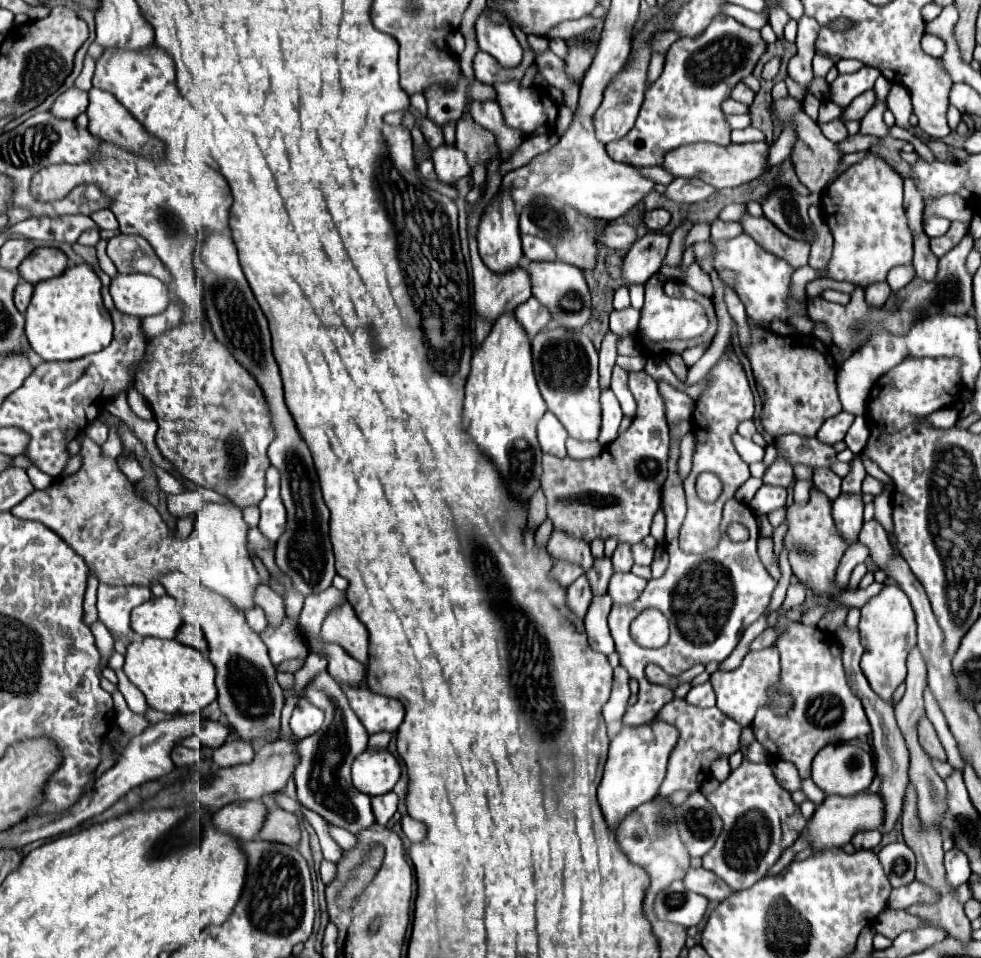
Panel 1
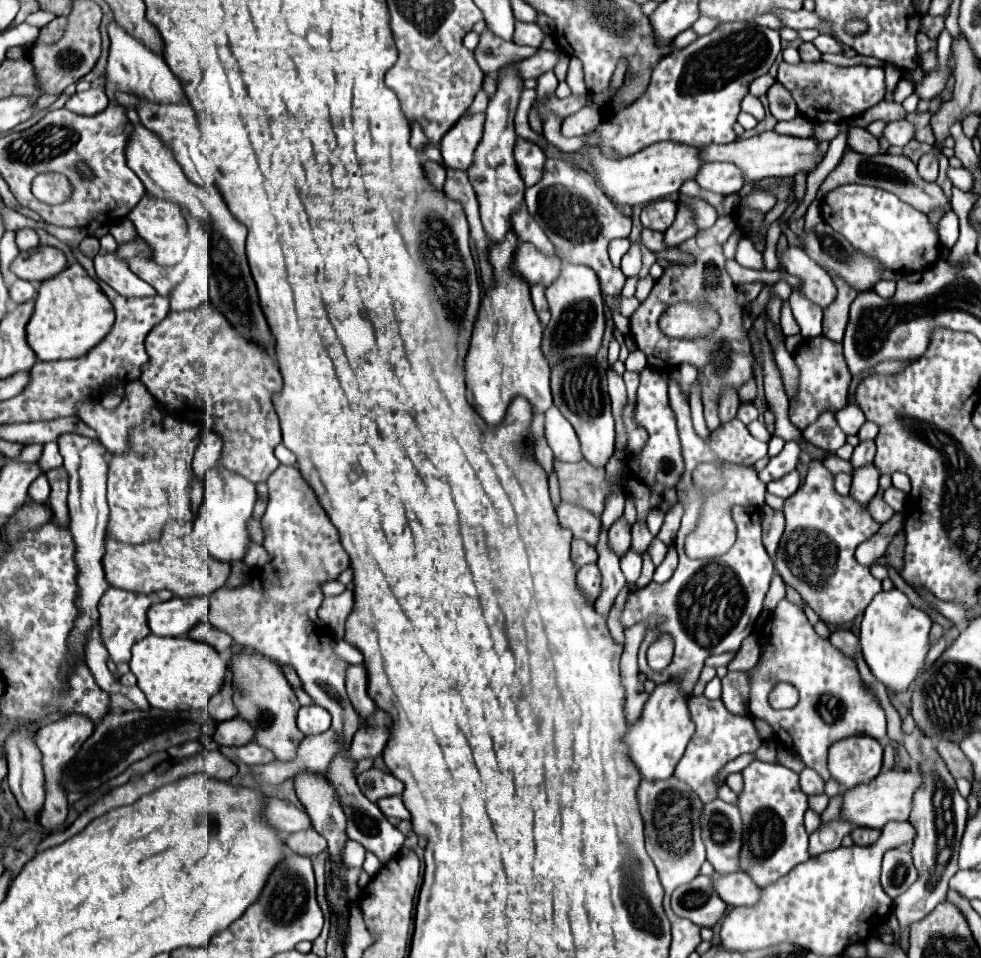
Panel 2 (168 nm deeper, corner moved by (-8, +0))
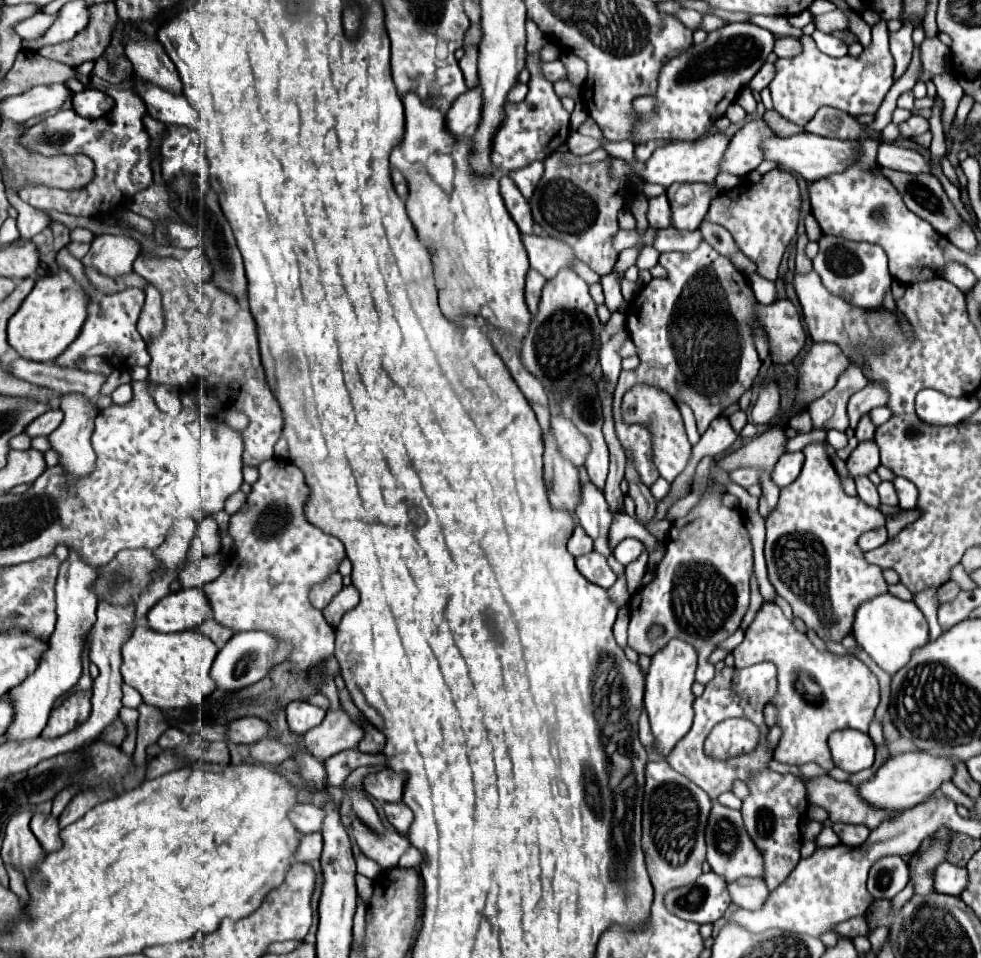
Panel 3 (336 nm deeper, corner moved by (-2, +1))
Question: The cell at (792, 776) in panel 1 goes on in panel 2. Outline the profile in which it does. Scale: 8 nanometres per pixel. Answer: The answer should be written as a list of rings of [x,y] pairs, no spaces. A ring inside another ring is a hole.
[[[804,768],[800,772],[800,788],[804,794],[822,794],[824,792],[824,780],[810,768]]]

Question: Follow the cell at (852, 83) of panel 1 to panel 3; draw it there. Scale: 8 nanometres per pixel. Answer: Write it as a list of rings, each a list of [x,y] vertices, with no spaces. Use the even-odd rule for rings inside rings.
[[[882,19],[878,25],[872,27],[872,43],[862,51],[860,57],[828,57],[824,55],[812,37],[802,35],[802,51],[794,57],[788,59],[778,59],[776,61],[776,77],[772,80],[768,88],[770,89],[773,107],[788,121],[796,125],[806,125],[814,113],[824,107],[836,107],[842,109],[854,117],[866,115],[866,113],[876,113],[880,103],[884,101],[886,93],[890,91],[894,79],[894,59],[888,49],[888,29],[886,21]]]

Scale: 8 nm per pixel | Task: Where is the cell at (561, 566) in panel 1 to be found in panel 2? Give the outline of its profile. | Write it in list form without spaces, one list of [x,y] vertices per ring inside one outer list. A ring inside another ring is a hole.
[[[572,540],[572,560],[574,560],[576,568],[582,568],[586,564],[596,564],[598,552],[594,548],[590,548],[584,540]]]

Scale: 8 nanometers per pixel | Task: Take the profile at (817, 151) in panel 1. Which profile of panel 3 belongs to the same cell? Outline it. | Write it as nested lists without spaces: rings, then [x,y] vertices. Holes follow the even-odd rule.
[[[892,169],[882,171],[904,195],[904,203],[910,211],[928,221],[940,235],[948,235],[960,227],[962,217],[934,175],[910,175]]]

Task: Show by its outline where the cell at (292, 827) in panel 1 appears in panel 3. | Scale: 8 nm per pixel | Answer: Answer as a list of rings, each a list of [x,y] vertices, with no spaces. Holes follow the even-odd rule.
[[[310,833],[310,835],[302,835],[298,851],[296,851],[296,861],[300,863],[312,863],[316,859],[320,859],[322,855],[322,835],[320,833]]]

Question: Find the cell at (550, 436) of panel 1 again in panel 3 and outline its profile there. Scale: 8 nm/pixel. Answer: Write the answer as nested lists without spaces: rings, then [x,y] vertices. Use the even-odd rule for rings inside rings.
[[[552,415],[550,419],[556,443],[560,447],[560,453],[564,457],[568,457],[574,465],[584,465],[584,459],[590,451],[590,443],[588,439],[576,429],[574,423],[568,423],[568,419],[564,419],[562,415]]]

